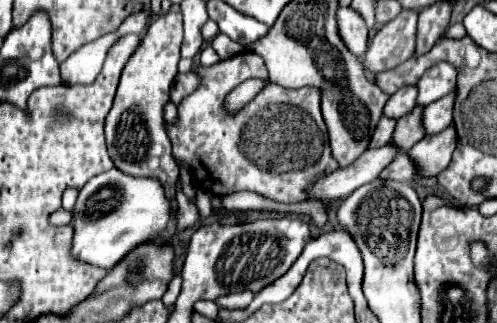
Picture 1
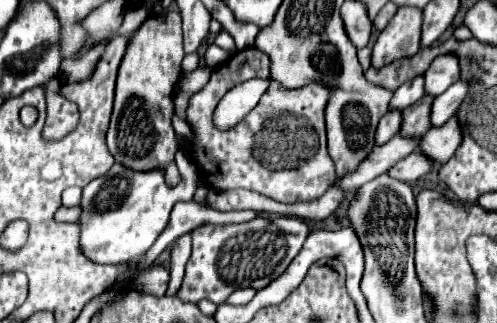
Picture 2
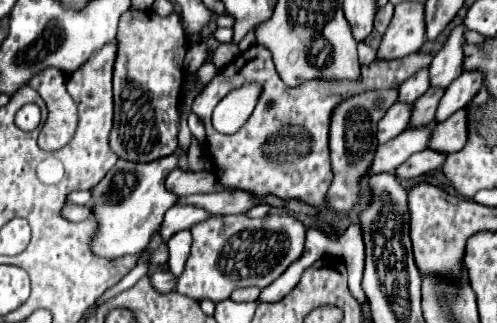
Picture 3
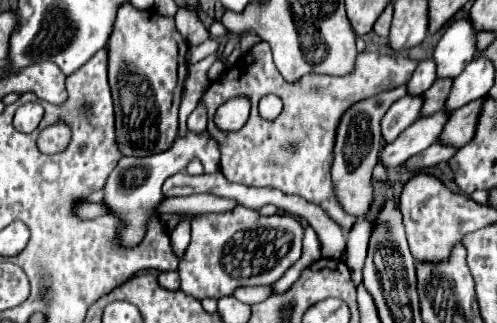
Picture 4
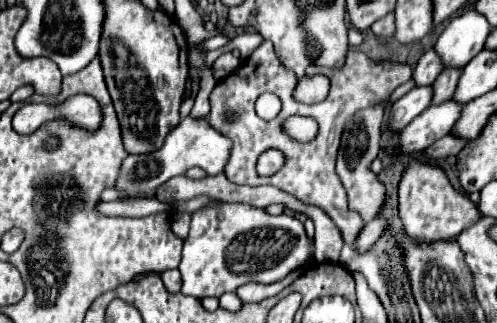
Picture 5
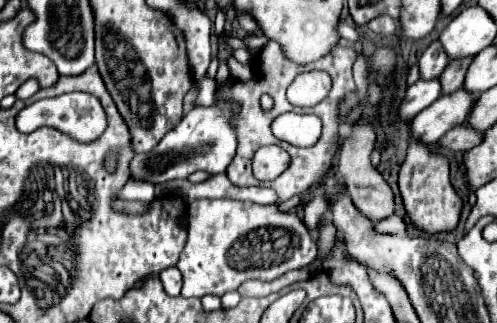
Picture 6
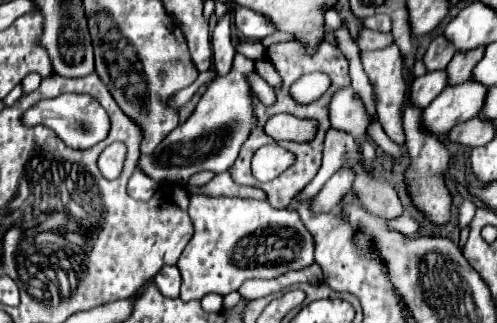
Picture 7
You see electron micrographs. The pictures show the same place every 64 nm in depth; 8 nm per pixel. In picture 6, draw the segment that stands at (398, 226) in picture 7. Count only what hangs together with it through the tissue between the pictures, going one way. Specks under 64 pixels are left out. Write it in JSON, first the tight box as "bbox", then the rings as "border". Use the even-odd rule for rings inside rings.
{"bbox":[376,216,410,234],"border":[[[388,216],[384,218],[378,226],[376,232],[384,232],[384,234],[406,234],[406,230],[410,228],[410,222],[404,220],[402,216]]]}

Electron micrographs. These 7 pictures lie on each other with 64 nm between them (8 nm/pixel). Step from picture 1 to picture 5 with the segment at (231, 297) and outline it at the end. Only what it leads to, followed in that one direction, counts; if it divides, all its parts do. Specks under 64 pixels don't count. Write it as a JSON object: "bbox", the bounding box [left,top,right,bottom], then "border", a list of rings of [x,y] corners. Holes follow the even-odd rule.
{"bbox":[236,270,302,303],"border":[[[294,270],[292,274],[288,274],[284,280],[278,280],[276,284],[261,284],[250,282],[240,286],[236,290],[237,296],[243,303],[246,302],[260,302],[264,298],[276,296],[278,292],[282,292],[286,286],[290,286],[298,276],[302,276],[302,270]]]}

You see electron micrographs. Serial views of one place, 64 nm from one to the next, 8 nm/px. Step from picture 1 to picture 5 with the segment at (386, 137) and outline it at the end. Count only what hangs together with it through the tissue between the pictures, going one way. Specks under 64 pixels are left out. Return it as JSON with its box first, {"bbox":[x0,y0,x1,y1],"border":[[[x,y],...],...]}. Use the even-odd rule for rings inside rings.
{"bbox":[388,86,432,132],"border":[[[414,86],[408,94],[404,94],[400,100],[392,104],[390,120],[388,120],[390,130],[394,132],[402,130],[430,104],[432,104],[432,86]]]}

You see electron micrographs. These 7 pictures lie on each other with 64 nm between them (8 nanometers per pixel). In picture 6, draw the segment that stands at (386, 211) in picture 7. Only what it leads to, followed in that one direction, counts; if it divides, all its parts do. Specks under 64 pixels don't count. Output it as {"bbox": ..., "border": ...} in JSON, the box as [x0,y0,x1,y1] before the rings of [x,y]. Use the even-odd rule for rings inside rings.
{"bbox":[338,120,396,220],"border":[[[362,120],[356,128],[352,128],[350,136],[344,140],[342,150],[338,154],[338,172],[348,186],[348,194],[352,196],[354,206],[370,220],[382,220],[394,214],[396,202],[394,202],[394,192],[388,186],[388,182],[370,164],[370,152],[374,150],[374,140],[376,140],[376,132],[372,130],[372,126],[368,126],[366,120]]]}

